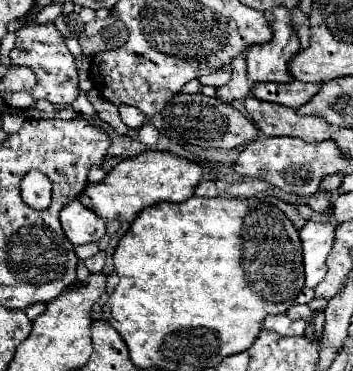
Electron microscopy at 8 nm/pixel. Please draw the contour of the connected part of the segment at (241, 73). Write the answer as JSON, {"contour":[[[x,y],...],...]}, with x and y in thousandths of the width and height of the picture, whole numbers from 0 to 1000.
{"contour":[[[671,151],[654,173],[660,173],[654,216],[637,232],[615,237],[615,264],[637,270],[643,280],[660,270],[694,270],[705,259],[705,221],[694,205],[694,156]]]}

